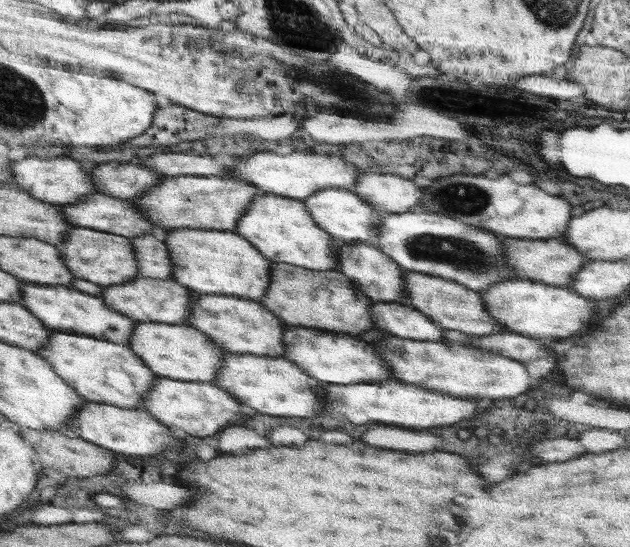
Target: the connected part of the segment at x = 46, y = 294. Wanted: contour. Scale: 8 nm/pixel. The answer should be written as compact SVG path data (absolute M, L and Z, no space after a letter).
M27 282L24 291L26 293L21 303L34 311L48 327L56 331L89 335L129 346L135 329L140 327L139 319L116 311L109 302L105 301L105 298L83 293L71 286L45 286Z

